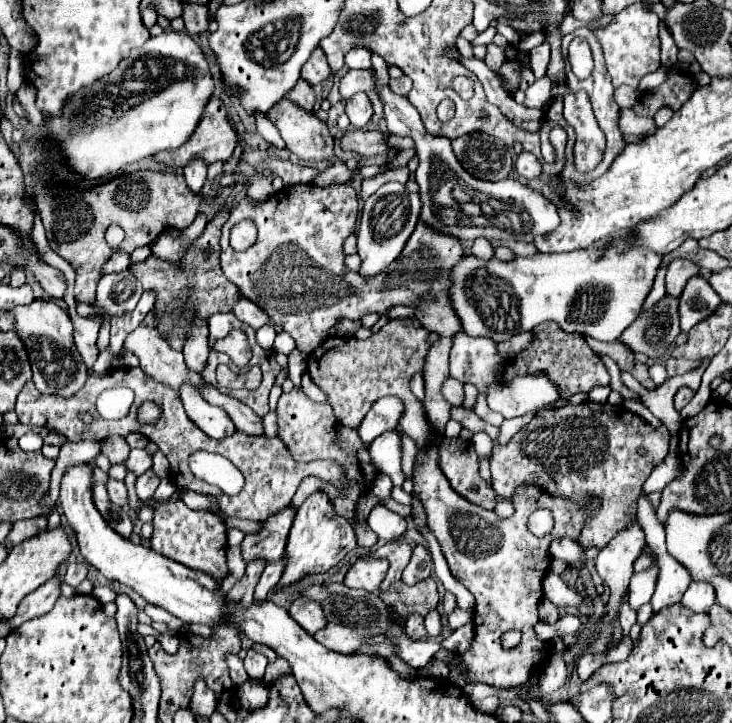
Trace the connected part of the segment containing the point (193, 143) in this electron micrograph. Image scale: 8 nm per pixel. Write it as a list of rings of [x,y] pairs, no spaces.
[[[212,97],[194,135],[178,149],[174,151],[162,151],[156,155],[158,161],[172,165],[172,167],[184,167],[186,161],[194,155],[200,155],[206,163],[214,161],[226,161],[230,159],[238,135],[234,127],[228,121],[228,111],[222,99]]]

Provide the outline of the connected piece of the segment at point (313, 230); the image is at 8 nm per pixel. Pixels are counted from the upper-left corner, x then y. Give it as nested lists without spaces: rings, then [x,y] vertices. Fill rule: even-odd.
[[[350,183],[334,187],[318,185],[292,185],[284,187],[266,201],[256,201],[250,197],[240,199],[232,209],[230,219],[222,227],[222,271],[228,281],[232,281],[246,299],[258,303],[262,311],[274,321],[274,325],[296,341],[296,347],[302,353],[312,353],[328,339],[330,327],[338,319],[362,319],[368,313],[384,313],[392,305],[416,305],[414,317],[428,329],[440,335],[432,345],[426,365],[426,399],[424,411],[428,421],[444,431],[446,421],[450,419],[450,403],[442,397],[440,387],[448,377],[448,353],[450,337],[460,331],[460,321],[446,299],[446,281],[448,271],[454,263],[460,261],[462,247],[458,239],[436,233],[426,225],[418,223],[410,235],[402,255],[390,263],[382,275],[374,279],[362,279],[360,273],[350,271],[344,263],[344,241],[354,233],[358,219],[358,197]],[[252,219],[258,229],[258,239],[246,251],[234,251],[230,247],[230,229],[244,221]]]

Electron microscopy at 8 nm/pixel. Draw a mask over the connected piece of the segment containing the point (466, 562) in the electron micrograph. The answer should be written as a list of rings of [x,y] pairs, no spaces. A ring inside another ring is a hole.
[[[438,447],[424,451],[416,457],[414,467],[414,491],[426,509],[428,527],[436,535],[442,553],[448,561],[452,575],[476,597],[474,607],[474,641],[466,653],[462,653],[460,667],[450,667],[450,681],[458,687],[466,683],[488,683],[494,687],[518,687],[528,681],[528,677],[536,671],[540,663],[544,663],[550,655],[550,643],[546,647],[544,641],[536,637],[534,625],[540,621],[538,605],[542,601],[542,581],[550,571],[550,555],[548,555],[548,537],[538,539],[526,529],[526,519],[534,509],[550,509],[554,515],[552,539],[572,539],[578,541],[580,529],[586,519],[594,515],[600,507],[600,499],[596,495],[586,497],[584,505],[568,497],[554,497],[544,493],[540,487],[532,483],[518,485],[512,495],[514,515],[508,519],[496,517],[478,505],[462,499],[452,491],[448,479],[442,475],[438,467]],[[518,629],[522,633],[522,641],[514,649],[502,647],[502,635]]]

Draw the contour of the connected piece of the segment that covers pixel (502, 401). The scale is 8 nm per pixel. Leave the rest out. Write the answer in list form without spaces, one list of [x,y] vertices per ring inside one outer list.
[[[520,375],[510,383],[488,387],[488,407],[502,413],[504,419],[554,409],[560,399],[560,387],[548,375]]]

